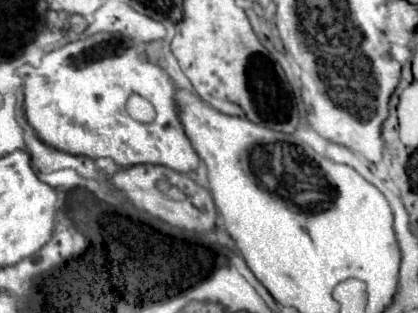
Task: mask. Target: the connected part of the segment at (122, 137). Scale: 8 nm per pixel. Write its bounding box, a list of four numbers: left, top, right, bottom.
[18,32,198,174]

